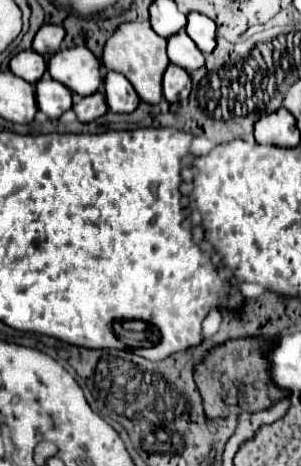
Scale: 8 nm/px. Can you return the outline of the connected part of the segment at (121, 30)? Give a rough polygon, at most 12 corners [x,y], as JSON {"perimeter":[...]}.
{"perimeter":[[125,22],[101,60],[143,102],[159,104],[167,40],[149,22]]}

